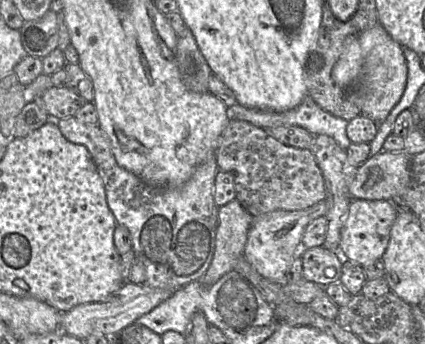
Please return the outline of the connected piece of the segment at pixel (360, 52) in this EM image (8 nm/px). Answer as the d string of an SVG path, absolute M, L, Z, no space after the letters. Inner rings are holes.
M377 22L375 26L350 35L332 69L332 78L344 90L356 93L361 115L383 122L401 99L407 81L407 64L403 47Z

